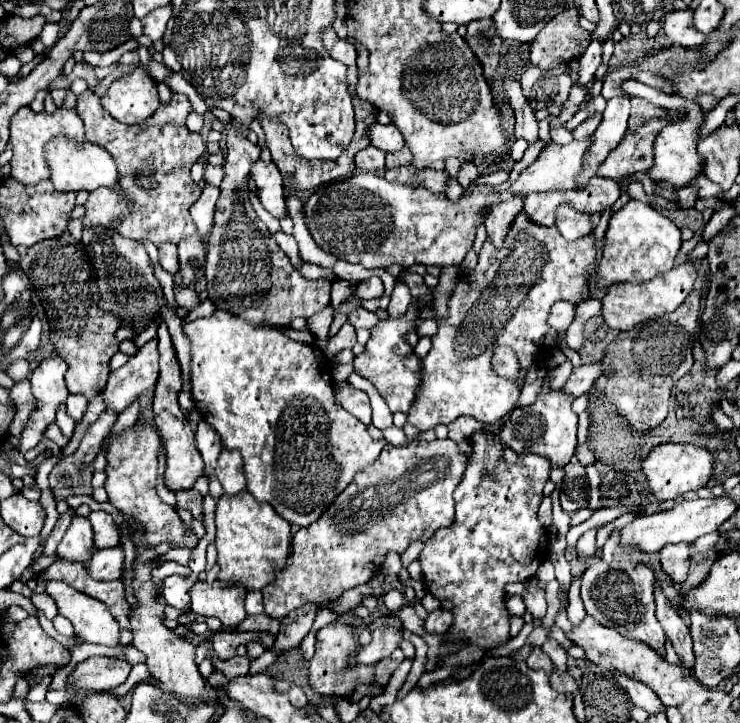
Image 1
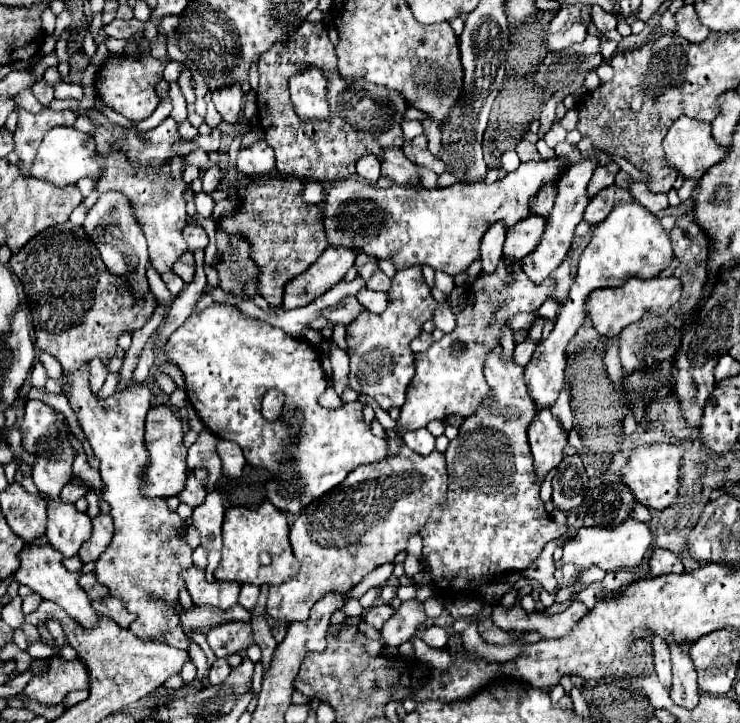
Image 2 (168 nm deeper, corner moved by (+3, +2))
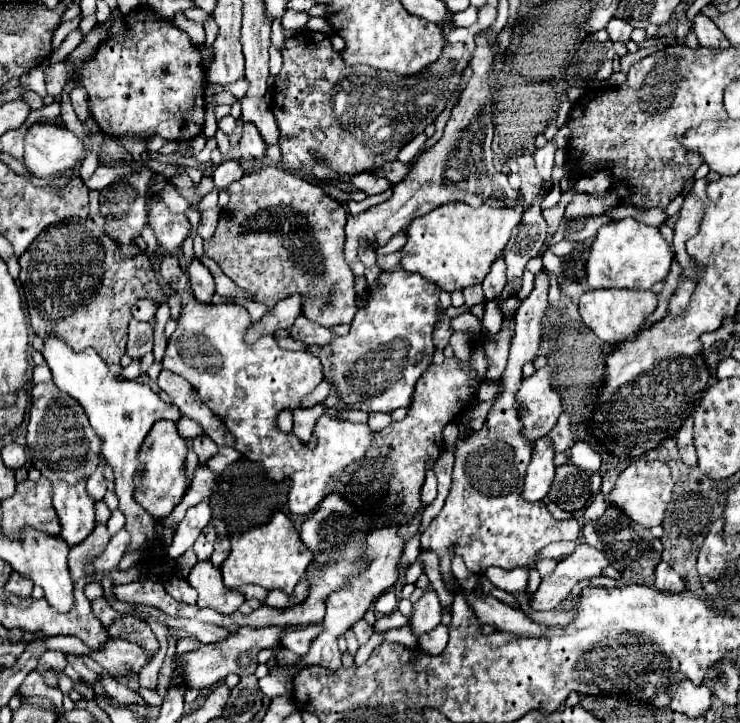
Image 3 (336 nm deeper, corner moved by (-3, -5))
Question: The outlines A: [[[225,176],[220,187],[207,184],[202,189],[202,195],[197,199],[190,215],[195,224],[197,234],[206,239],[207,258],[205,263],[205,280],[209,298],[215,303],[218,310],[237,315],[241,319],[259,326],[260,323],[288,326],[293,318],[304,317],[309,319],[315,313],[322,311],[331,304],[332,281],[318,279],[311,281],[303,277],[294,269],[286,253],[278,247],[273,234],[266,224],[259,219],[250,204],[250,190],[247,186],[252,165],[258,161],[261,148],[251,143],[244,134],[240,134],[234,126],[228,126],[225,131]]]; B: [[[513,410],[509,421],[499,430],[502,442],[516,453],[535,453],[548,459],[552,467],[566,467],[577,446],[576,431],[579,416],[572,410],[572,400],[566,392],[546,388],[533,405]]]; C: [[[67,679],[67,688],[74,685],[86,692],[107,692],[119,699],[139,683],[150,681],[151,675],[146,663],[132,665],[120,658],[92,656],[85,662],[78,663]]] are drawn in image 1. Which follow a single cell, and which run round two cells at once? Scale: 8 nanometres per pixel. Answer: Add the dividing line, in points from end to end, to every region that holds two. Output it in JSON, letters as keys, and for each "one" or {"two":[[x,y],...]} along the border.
{"A":{"two":[[219,187],[213,224],[206,238]]},"B":"one","C":{"two":[[133,665],[125,680],[114,688],[105,691]]}}

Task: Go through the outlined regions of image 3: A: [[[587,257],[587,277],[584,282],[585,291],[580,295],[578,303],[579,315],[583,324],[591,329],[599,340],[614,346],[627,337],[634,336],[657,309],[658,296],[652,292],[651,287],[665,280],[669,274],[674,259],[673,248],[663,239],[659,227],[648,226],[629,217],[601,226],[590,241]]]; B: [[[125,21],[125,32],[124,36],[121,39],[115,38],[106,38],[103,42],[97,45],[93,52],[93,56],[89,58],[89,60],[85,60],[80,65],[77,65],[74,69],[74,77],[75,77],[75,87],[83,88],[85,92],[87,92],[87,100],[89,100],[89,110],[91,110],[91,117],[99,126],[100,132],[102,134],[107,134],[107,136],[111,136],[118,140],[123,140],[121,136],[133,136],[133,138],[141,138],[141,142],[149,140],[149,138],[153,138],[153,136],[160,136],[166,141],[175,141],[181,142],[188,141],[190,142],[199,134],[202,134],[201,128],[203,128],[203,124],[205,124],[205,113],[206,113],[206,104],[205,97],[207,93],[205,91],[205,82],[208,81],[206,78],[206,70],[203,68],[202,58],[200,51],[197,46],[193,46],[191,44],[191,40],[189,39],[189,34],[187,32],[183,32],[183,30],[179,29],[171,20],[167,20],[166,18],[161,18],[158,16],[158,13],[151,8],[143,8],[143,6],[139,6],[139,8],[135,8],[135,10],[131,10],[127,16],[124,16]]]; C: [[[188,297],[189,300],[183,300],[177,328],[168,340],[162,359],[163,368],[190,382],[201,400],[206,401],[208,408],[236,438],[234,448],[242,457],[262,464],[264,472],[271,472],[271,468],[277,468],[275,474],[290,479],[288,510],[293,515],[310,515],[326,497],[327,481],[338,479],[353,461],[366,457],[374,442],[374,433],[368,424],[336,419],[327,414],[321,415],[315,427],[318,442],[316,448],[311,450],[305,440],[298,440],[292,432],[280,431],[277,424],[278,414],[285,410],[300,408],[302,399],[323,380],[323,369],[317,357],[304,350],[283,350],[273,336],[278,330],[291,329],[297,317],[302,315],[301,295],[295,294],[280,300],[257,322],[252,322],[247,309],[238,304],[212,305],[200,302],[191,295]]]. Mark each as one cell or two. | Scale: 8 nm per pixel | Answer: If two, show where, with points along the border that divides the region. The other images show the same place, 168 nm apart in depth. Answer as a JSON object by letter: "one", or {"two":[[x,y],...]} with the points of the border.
{"A":{"two":[[585,288],[618,287],[651,290]]},"B":"one","C":{"two":[[252,322],[246,328],[243,336],[247,343],[252,343],[262,335],[272,336]]}}

